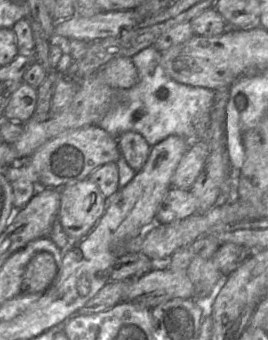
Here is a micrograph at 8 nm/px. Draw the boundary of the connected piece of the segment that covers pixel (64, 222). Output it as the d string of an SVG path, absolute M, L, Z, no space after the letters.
M89 178L60 189L58 222L72 242L85 238L102 216L107 201Z

